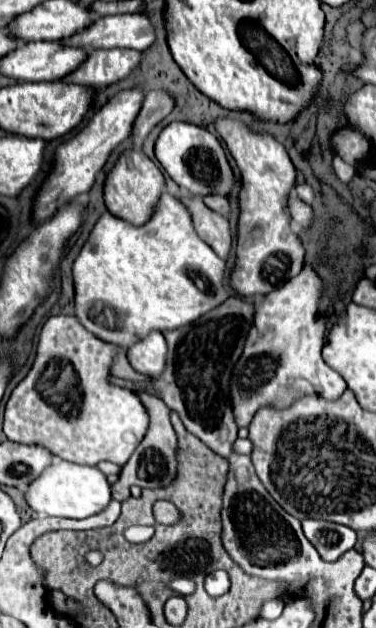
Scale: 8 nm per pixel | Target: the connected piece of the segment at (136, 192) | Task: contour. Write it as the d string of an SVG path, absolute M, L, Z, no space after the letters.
M133 149L133 151L121 153L117 165L107 175L105 203L107 203L107 209L115 217L139 227L139 225L145 225L153 217L153 213L159 205L159 199L163 195L163 189L165 189L163 173L157 169L157 165L143 151Z

